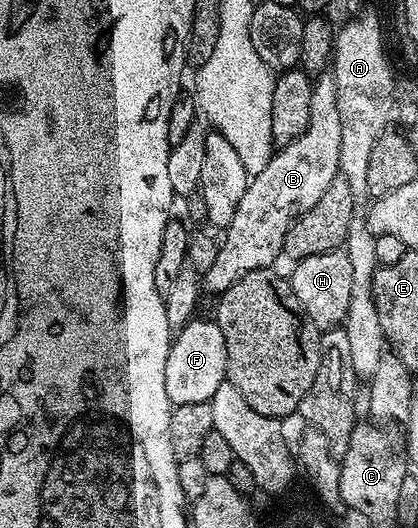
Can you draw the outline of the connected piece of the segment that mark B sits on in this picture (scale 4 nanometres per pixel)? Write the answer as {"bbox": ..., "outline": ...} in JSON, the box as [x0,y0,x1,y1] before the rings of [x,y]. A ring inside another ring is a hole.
{"bbox":[204,70,340,293],"outline":[[[327,70],[317,73],[313,81],[308,130],[292,143],[281,145],[280,151],[270,157],[268,166],[252,177],[244,198],[240,198],[240,206],[236,206],[236,214],[232,214],[232,222],[224,230],[226,237],[221,237],[216,262],[204,275],[207,293],[224,293],[244,274],[270,268],[273,260],[283,255],[284,234],[288,234],[292,221],[302,212],[312,210],[339,175],[340,110],[336,110],[336,78],[333,71]]]}

